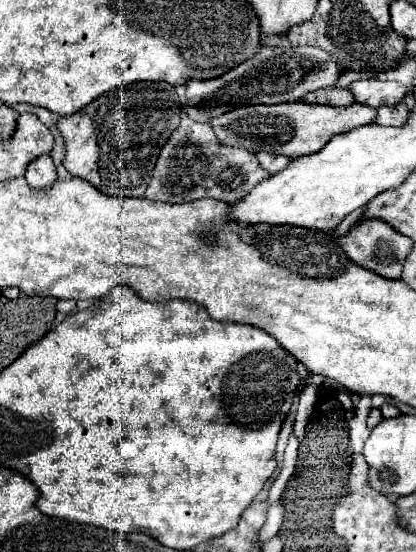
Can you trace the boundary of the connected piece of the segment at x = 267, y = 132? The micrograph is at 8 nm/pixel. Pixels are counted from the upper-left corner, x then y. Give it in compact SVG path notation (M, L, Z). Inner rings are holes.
M302 101L276 103L276 105L250 105L240 109L232 109L210 121L212 129L218 135L222 145L244 147L248 151L268 151L286 155L290 159L318 153L334 135L348 133L354 127L370 125L376 121L376 109L360 103L352 103L348 107L326 107L326 105L308 105Z

